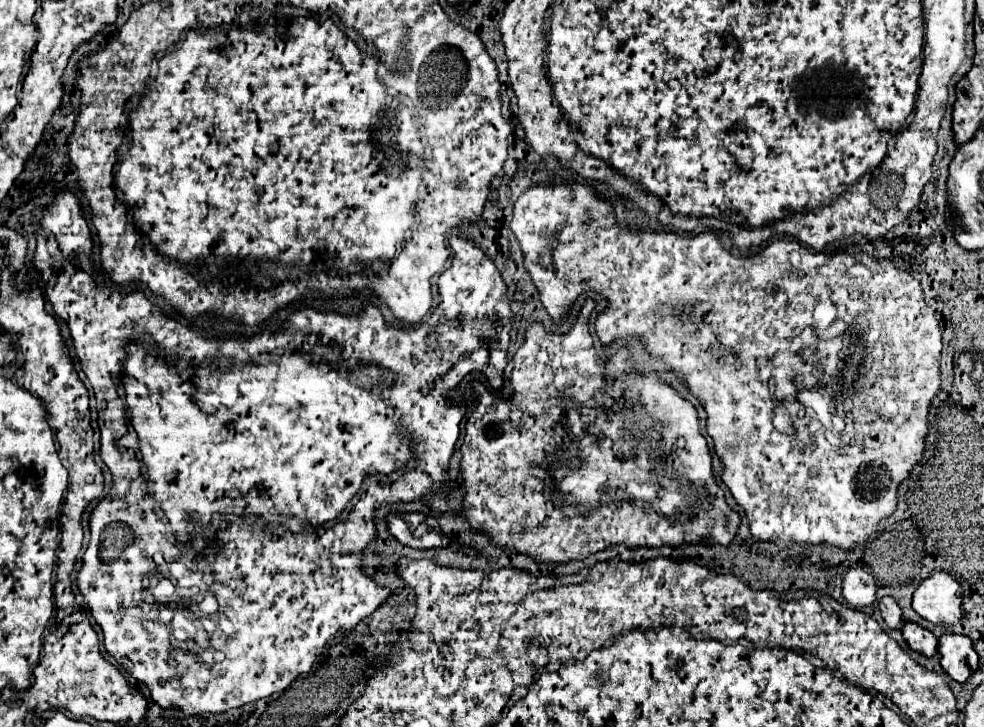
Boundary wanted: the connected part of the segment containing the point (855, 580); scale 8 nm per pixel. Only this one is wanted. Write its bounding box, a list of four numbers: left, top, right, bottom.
[842,569,876,607]

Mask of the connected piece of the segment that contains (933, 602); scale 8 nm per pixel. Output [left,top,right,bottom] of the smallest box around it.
[914,571,962,625]

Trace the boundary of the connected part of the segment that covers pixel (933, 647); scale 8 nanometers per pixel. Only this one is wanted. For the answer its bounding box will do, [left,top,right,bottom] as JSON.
[902,623,938,657]

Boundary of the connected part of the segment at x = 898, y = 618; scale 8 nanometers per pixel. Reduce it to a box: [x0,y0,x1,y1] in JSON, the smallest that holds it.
[880,597,902,629]

